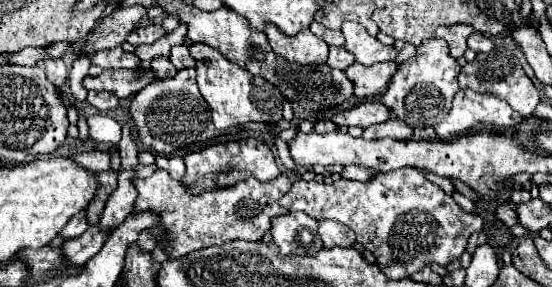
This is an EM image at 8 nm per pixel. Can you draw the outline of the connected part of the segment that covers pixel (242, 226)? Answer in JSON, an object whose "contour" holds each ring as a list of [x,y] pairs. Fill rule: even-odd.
{"contour":[[[155,170],[151,178],[135,180],[139,190],[135,210],[157,210],[161,214],[165,232],[173,240],[173,244],[167,244],[167,252],[173,258],[205,246],[223,244],[227,240],[261,240],[261,236],[271,228],[271,218],[287,214],[287,210],[277,202],[291,186],[287,174],[277,176],[273,182],[261,182],[249,176],[233,186],[213,186],[213,178],[215,176],[207,176],[205,182],[201,182],[203,192],[199,194],[191,194],[185,184],[171,180],[165,170]]]}

